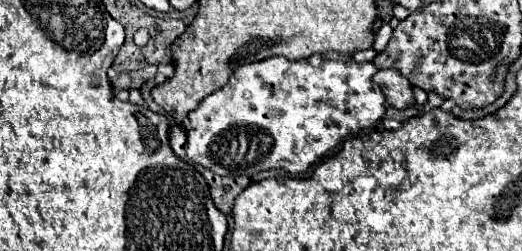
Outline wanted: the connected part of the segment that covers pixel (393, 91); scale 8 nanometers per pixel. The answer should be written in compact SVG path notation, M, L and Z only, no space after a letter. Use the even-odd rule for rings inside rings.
M380 70L376 74L376 82L380 82L380 88L384 90L390 106L394 106L398 110L404 110L404 108L408 108L408 106L412 106L416 102L410 82L400 72Z

